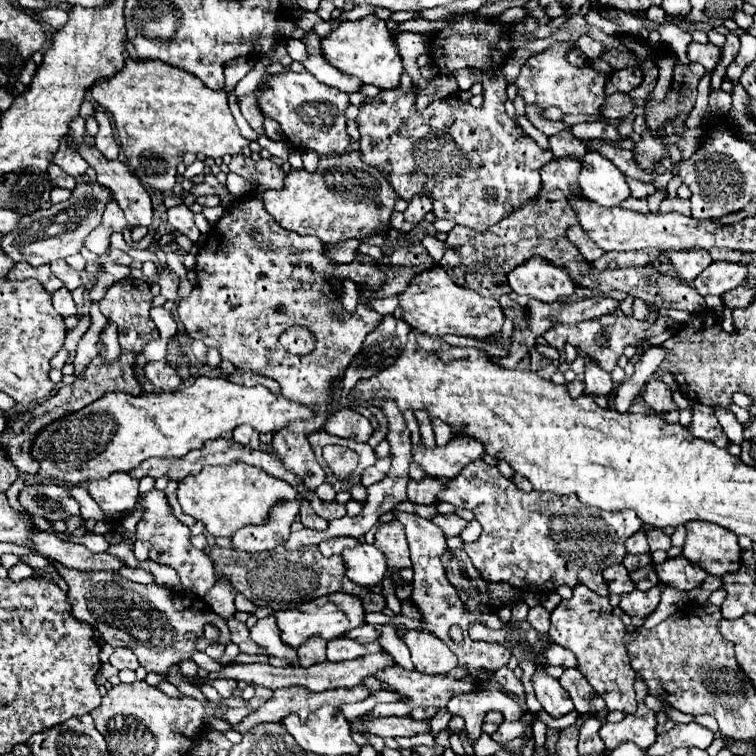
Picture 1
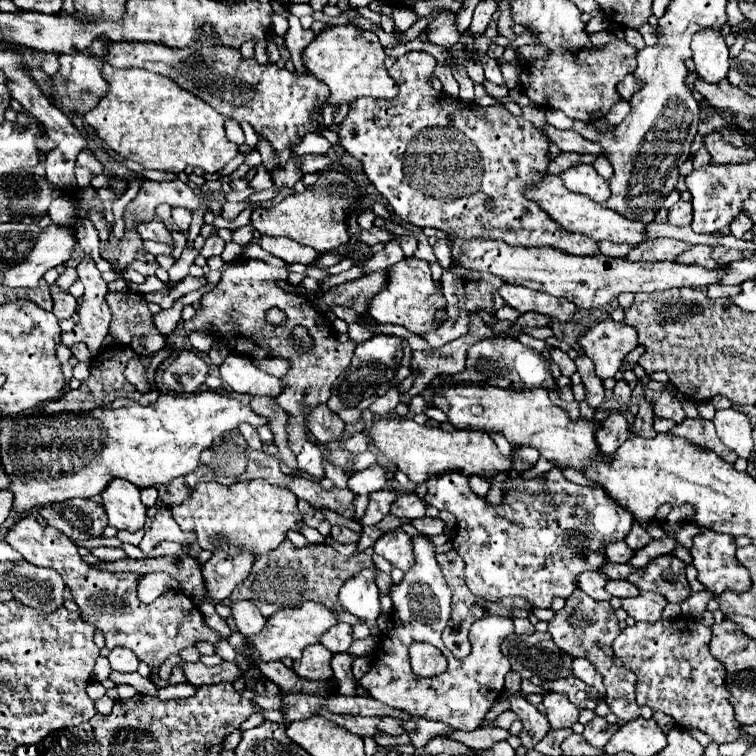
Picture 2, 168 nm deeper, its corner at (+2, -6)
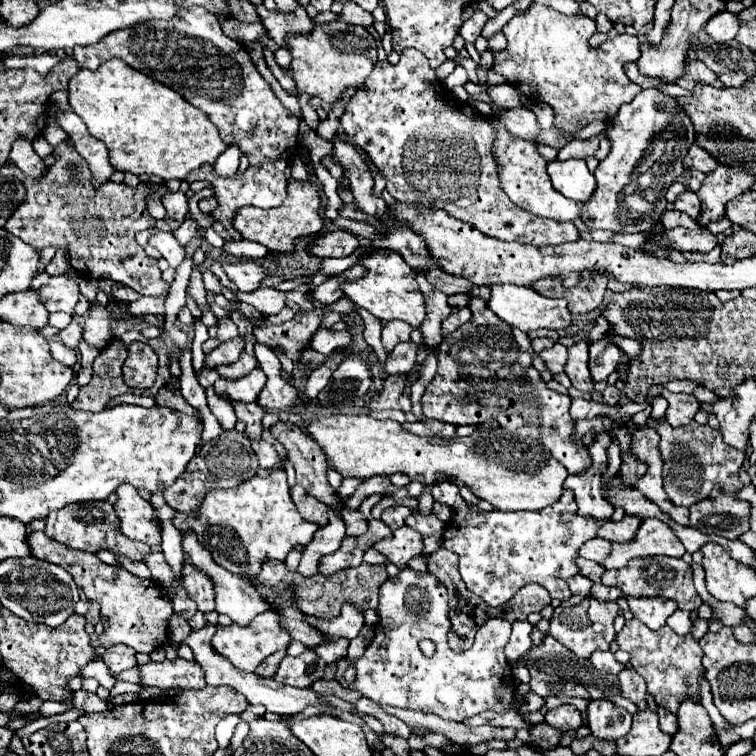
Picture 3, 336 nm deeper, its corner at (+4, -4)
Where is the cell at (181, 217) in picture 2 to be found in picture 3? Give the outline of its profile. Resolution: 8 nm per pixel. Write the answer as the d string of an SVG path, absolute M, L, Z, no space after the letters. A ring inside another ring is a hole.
M181 190L175 192L175 194L165 194L161 198L161 202L163 202L169 218L175 218L177 222L183 222L189 208L187 208L187 196Z

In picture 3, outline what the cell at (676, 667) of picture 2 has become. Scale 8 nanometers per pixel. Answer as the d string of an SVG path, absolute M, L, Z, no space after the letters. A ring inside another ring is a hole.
M637 618L627 620L625 628L617 634L617 644L621 650L631 654L631 666L637 670L645 682L647 682L647 692L655 698L657 706L663 706L671 712L679 710L679 702L687 696L693 694L699 698L699 676L703 676L703 650L697 646L695 638L687 634L687 638L677 636L669 626L663 626L661 630L649 630L643 622Z

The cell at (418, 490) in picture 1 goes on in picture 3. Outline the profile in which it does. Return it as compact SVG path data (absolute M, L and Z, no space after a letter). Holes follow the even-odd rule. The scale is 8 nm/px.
M393 506L393 508L387 508L383 514L381 514L381 520L391 528L391 530L397 530L403 526L403 520L405 516L409 516L411 510L407 510L405 506Z

